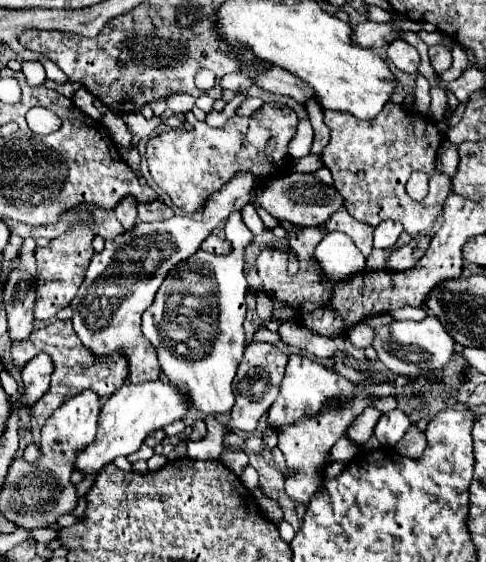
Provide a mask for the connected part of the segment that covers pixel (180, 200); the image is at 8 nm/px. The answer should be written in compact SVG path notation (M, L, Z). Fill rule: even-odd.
M278 101L264 103L254 115L234 115L218 129L196 121L192 113L186 115L186 121L192 125L190 131L170 129L152 137L146 145L146 161L152 179L182 211L194 213L206 203L206 197L220 191L236 173L252 173L266 181L290 169L288 143L296 135L298 115L288 105Z

